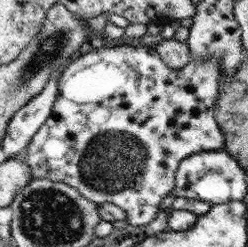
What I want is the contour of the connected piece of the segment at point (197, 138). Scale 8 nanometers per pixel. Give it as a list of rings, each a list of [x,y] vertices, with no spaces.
[[[151,41],[138,44],[125,44],[123,46],[95,46],[93,50],[79,54],[75,61],[70,62],[60,74],[57,83],[58,95],[54,102],[49,119],[37,131],[30,141],[27,153],[24,154],[24,163],[29,167],[34,179],[49,178],[53,181],[67,182],[67,185],[79,190],[81,195],[98,203],[113,203],[126,211],[127,221],[130,226],[147,226],[161,211],[160,203],[171,195],[176,182],[176,172],[179,165],[191,155],[200,152],[217,152],[226,148],[226,138],[215,120],[216,99],[219,96],[221,56],[217,58],[193,58],[181,69],[171,69],[157,53]]]

